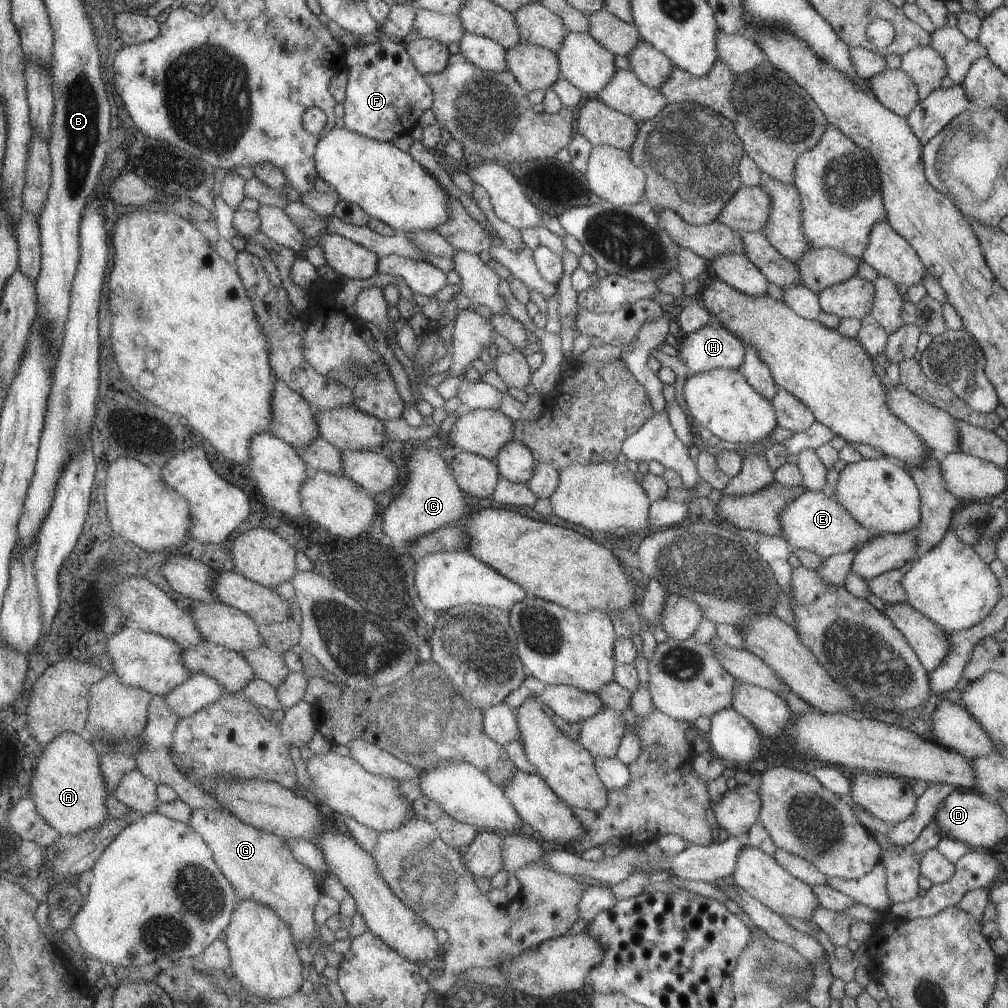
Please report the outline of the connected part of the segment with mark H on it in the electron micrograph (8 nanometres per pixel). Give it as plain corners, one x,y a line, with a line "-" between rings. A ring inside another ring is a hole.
703,326
697,332
681,334
676,350
690,374
713,368
738,370
744,357
744,345
733,332
721,326

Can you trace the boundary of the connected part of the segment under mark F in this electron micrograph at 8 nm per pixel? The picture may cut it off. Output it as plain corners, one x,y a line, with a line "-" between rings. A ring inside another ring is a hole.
384,35
373,44
351,46
343,51
345,69
348,72
345,99
342,103
344,128
350,132
371,138
375,141
389,142
393,136
407,135
418,124
419,116
431,109
432,92
423,77
413,65
404,45
398,40
387,40

